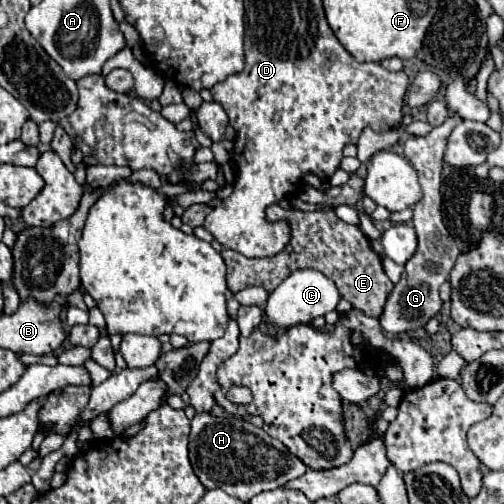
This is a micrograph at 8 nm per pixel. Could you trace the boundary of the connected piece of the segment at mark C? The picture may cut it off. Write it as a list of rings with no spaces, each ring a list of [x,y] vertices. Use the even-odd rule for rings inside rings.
[[[295,270],[291,272],[267,298],[267,306],[265,306],[265,314],[267,320],[271,324],[283,326],[283,328],[291,328],[297,324],[311,324],[313,318],[317,316],[325,316],[327,312],[335,310],[337,302],[341,300],[337,286],[331,278],[327,278],[325,274],[317,272],[317,270]]]

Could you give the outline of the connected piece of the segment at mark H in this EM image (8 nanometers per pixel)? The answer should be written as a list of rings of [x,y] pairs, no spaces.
[[[211,412],[197,414],[191,420],[189,460],[207,490],[221,488],[243,502],[249,502],[259,492],[285,486],[289,480],[299,478],[309,470],[287,450],[287,446],[283,446],[283,442],[271,438],[263,428],[251,424],[245,418],[219,418]]]

